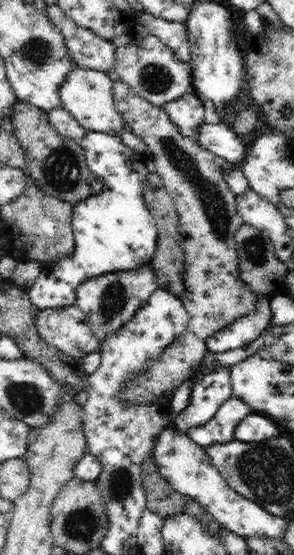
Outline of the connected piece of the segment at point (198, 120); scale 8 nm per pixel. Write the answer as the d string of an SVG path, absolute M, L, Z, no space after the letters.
M185 93L163 106L169 119L176 124L183 136L195 140L195 131L205 123L205 108L194 93Z

